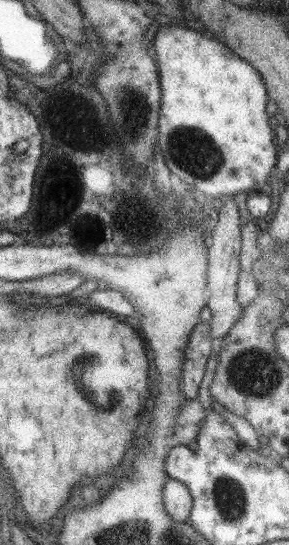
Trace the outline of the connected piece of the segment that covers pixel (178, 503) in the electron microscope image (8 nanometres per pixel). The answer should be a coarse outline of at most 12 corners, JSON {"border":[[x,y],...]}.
{"border":[[167,479],[163,509],[173,523],[187,521],[192,497],[181,483]]}

